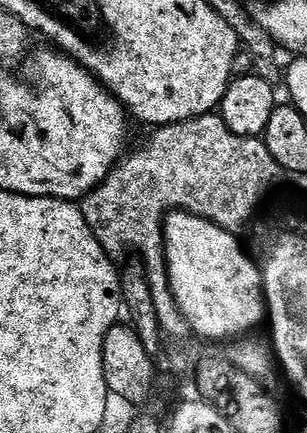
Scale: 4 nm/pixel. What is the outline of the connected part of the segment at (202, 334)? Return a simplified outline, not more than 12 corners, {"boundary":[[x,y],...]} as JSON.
{"boundary":[[189,211],[162,224],[168,288],[193,336],[266,319],[255,258]]}

